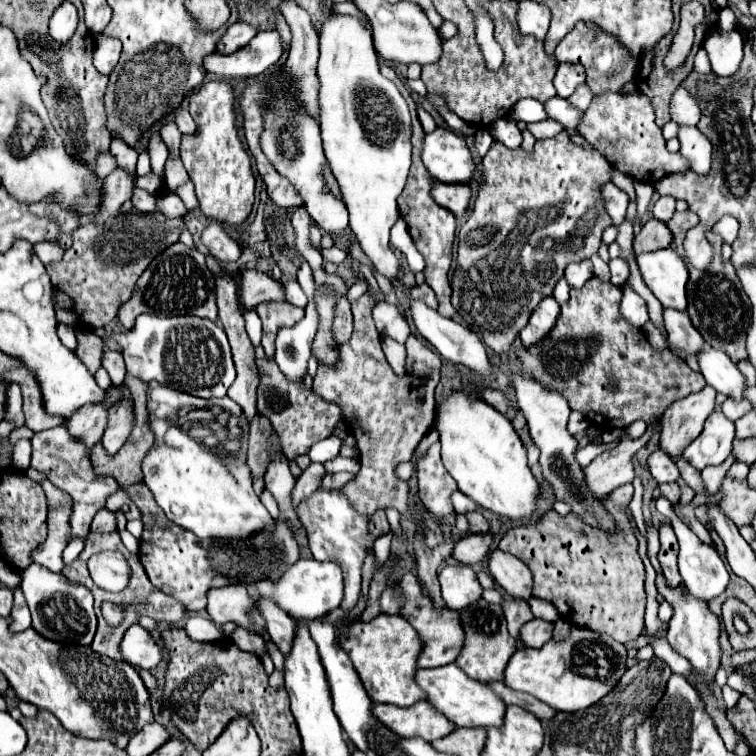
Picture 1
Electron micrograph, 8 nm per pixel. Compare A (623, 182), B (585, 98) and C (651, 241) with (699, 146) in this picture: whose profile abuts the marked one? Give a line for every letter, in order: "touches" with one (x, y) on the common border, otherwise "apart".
A: apart
B: apart
C: apart

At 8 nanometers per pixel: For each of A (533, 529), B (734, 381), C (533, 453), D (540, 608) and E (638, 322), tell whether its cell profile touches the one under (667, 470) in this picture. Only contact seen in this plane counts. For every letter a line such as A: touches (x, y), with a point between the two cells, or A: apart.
A: apart
B: apart
C: apart
D: apart
E: apart

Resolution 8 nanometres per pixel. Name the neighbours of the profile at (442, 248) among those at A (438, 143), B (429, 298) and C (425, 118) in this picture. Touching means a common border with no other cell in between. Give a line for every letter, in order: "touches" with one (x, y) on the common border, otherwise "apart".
A: touches (423, 162)
B: touches (434, 293)
C: touches (419, 121)

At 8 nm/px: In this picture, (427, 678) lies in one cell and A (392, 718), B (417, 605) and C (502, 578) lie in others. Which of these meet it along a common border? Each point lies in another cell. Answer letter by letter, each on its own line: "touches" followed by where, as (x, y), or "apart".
A: touches (439, 712)
B: touches (436, 666)
C: apart

